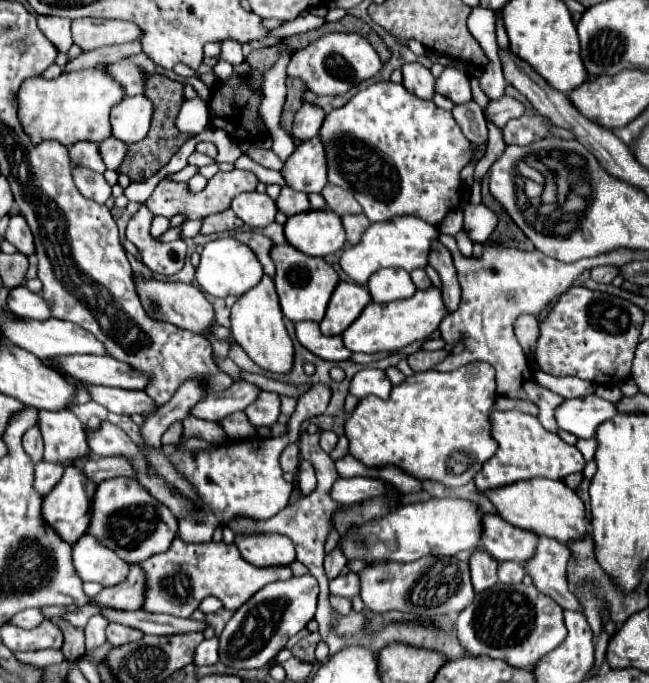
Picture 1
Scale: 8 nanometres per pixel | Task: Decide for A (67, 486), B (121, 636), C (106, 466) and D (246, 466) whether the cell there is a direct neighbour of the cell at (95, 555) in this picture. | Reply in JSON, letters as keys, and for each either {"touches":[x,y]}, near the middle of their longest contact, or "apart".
{"A":{"touches":[79,538]},"B":"apart","C":"apart","D":"apart"}

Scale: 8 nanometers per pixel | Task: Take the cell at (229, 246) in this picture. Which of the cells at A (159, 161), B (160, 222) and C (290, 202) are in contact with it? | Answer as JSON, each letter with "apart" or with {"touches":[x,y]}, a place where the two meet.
{"A":"apart","B":"apart","C":"apart"}

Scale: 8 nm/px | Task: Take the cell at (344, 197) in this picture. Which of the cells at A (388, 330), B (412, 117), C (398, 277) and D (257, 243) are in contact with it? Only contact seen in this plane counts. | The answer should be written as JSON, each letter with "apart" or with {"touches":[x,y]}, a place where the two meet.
{"A":"apart","B":{"touches":[350,193]},"C":"apart","D":"apart"}

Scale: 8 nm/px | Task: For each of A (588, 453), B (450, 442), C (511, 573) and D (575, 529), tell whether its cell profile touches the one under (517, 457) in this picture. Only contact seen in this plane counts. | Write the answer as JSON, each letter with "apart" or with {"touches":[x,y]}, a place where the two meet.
{"A":{"touches":[581,453]},"B":{"touches":[494,441]},"C":"apart","D":{"touches":[524,480]}}

